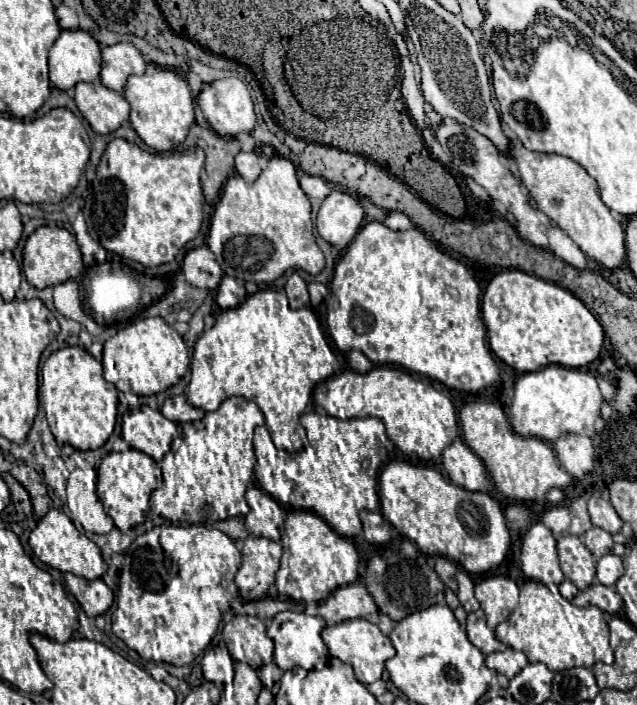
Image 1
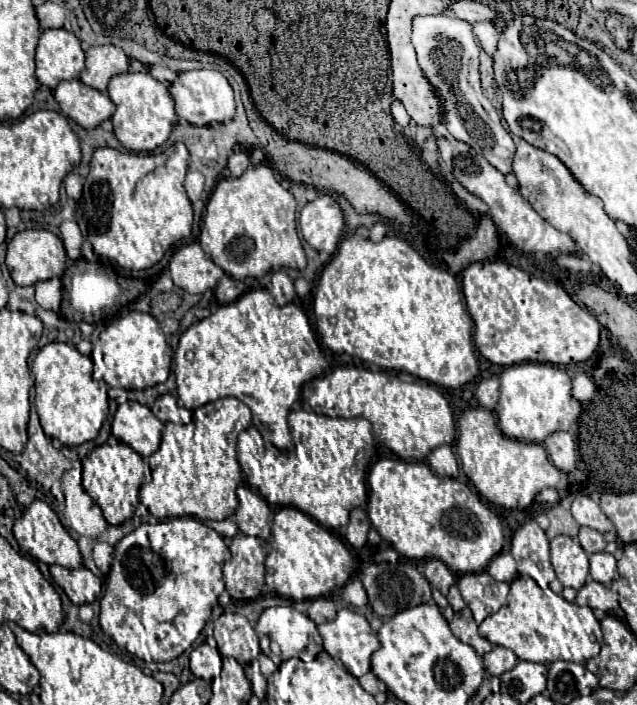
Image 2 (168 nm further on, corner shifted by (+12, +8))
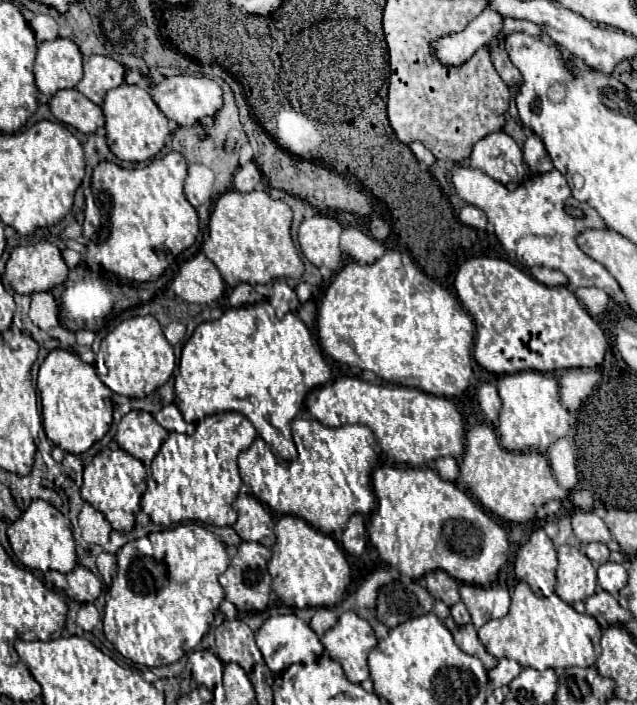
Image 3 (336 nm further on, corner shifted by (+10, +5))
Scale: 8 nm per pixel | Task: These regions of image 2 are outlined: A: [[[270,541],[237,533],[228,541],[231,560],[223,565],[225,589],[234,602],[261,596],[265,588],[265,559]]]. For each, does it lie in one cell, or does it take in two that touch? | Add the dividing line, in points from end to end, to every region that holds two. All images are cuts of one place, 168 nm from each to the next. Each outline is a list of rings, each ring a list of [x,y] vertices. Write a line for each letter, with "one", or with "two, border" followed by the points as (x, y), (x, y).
A: one

